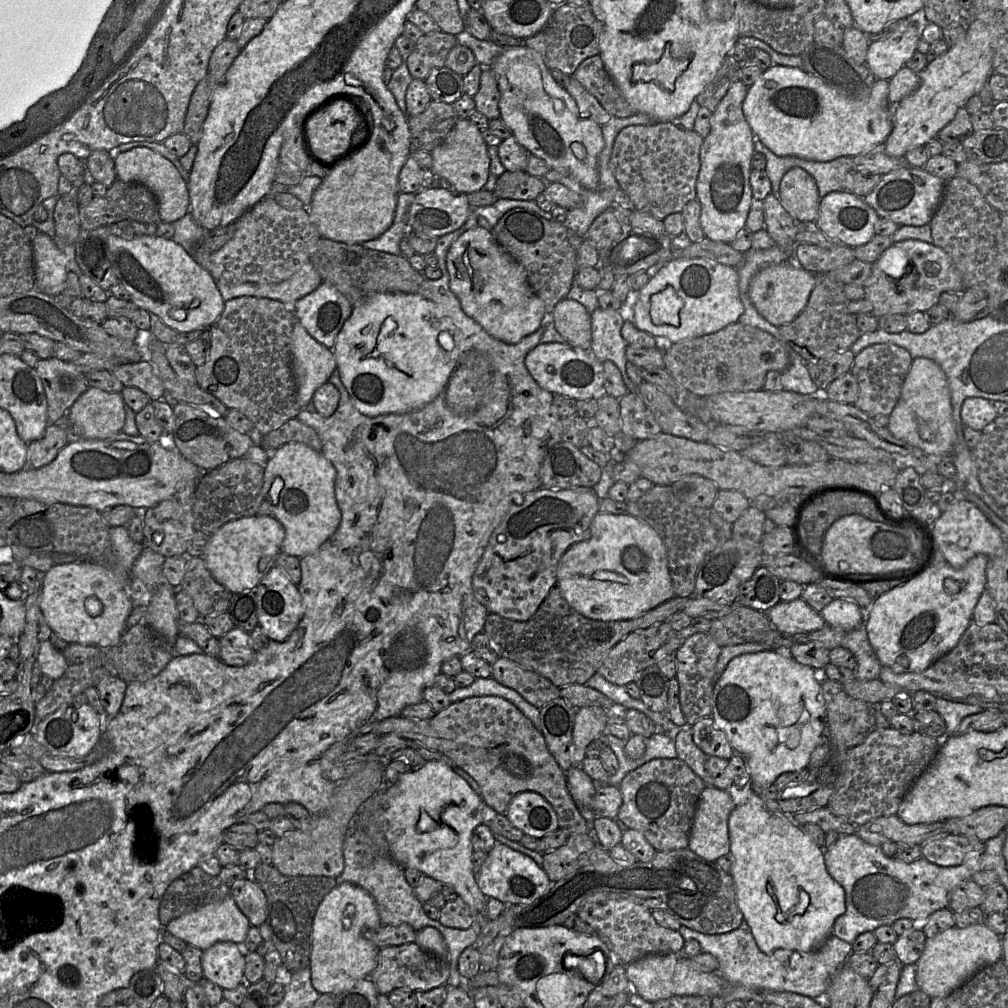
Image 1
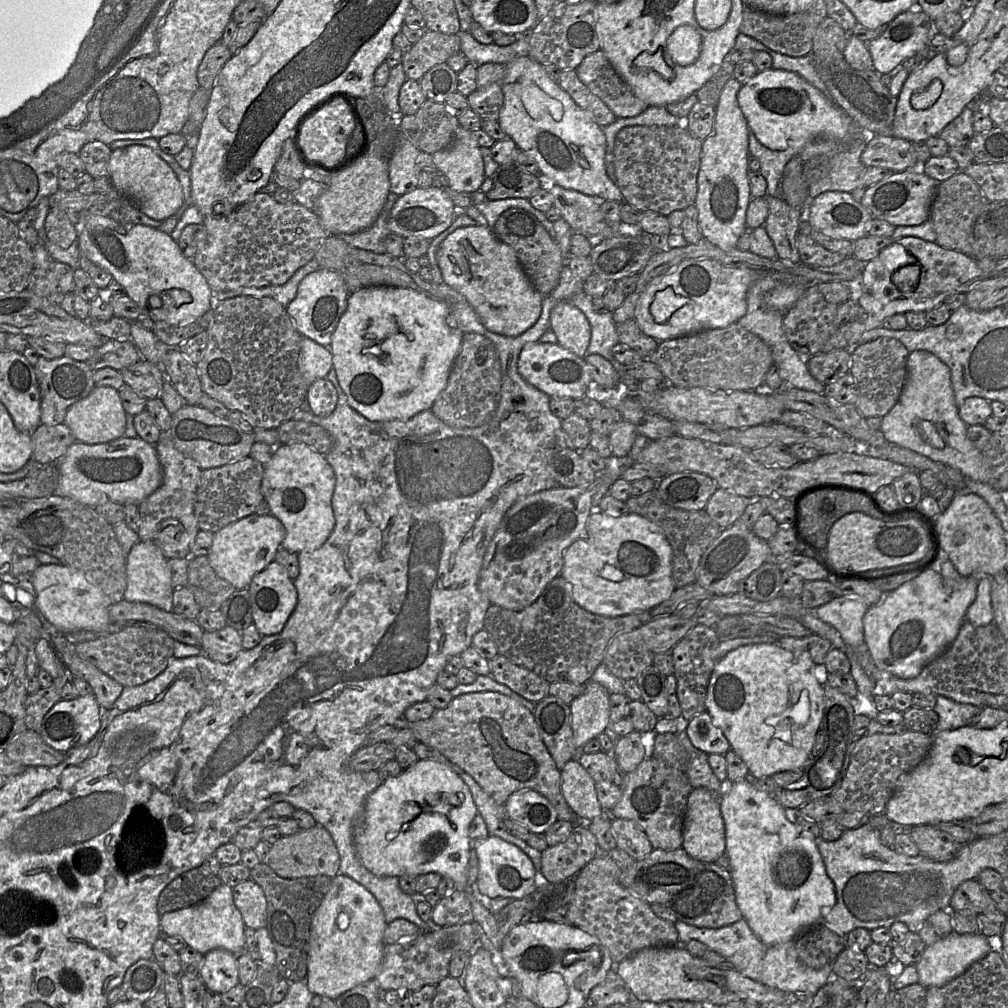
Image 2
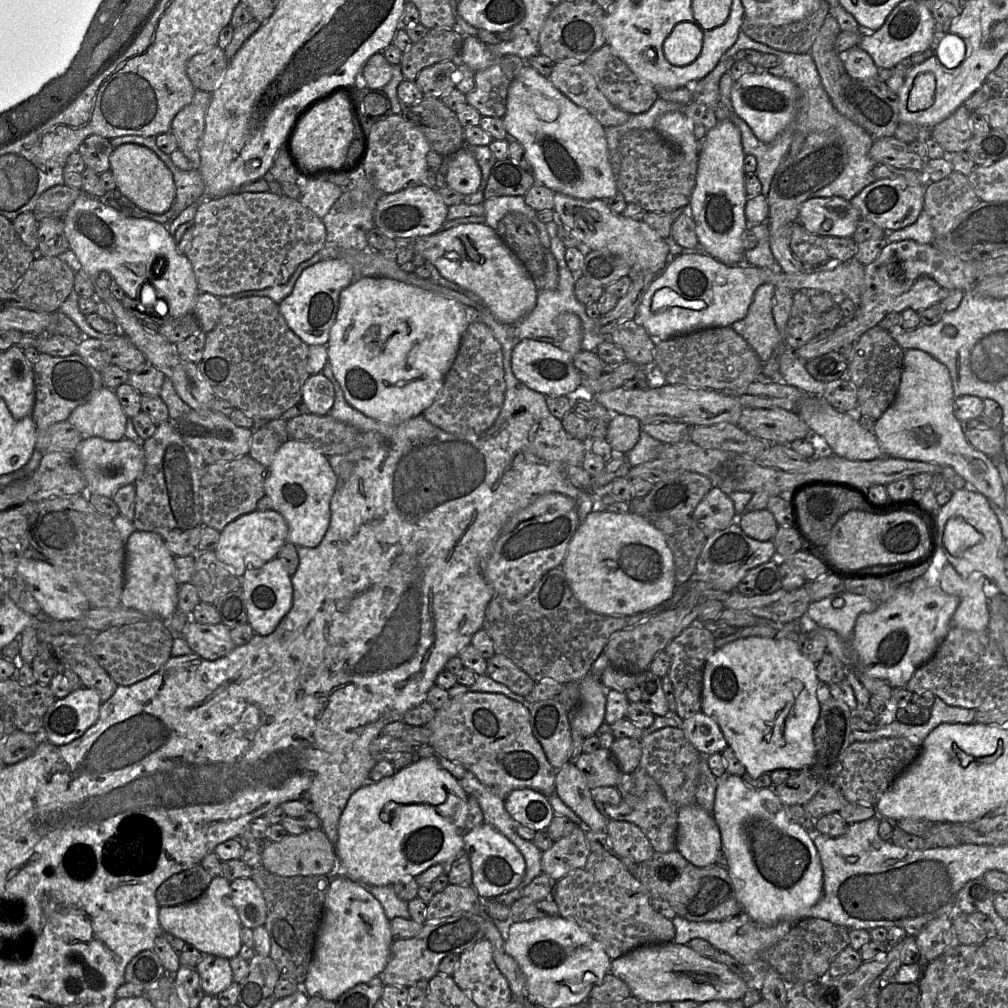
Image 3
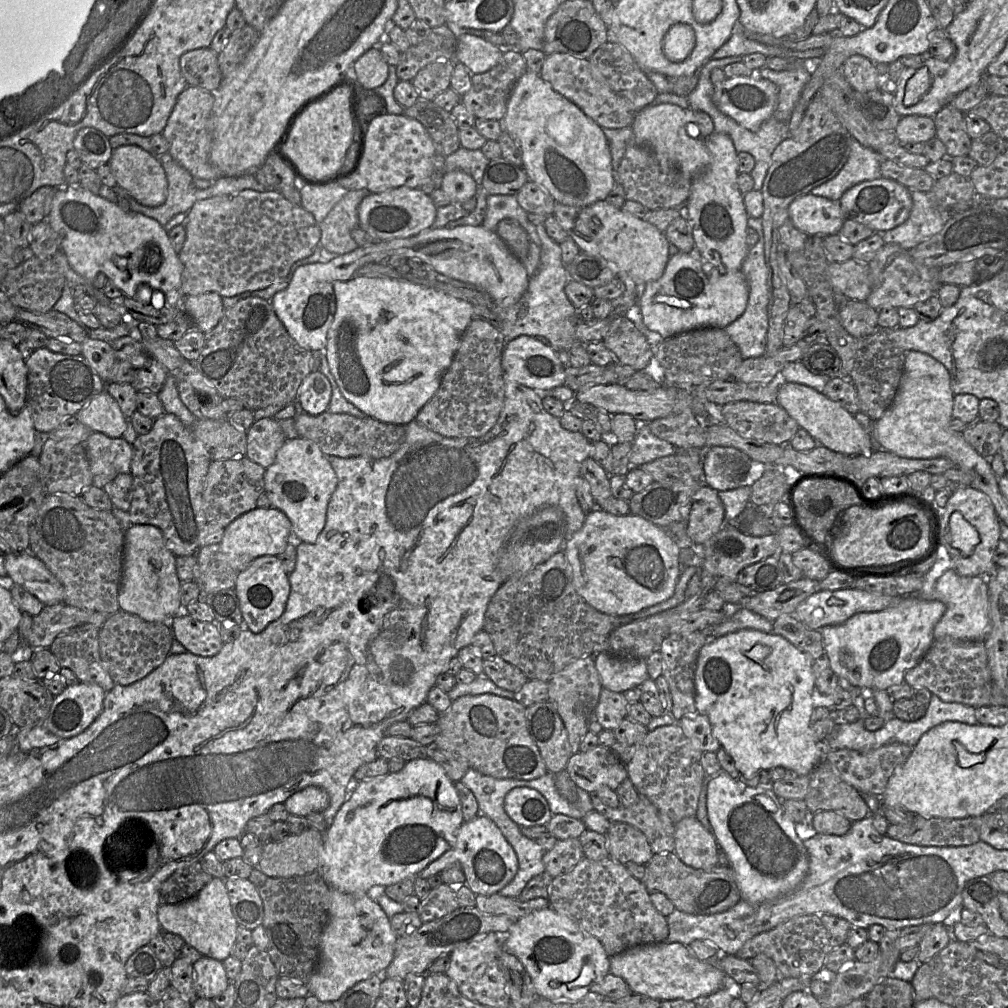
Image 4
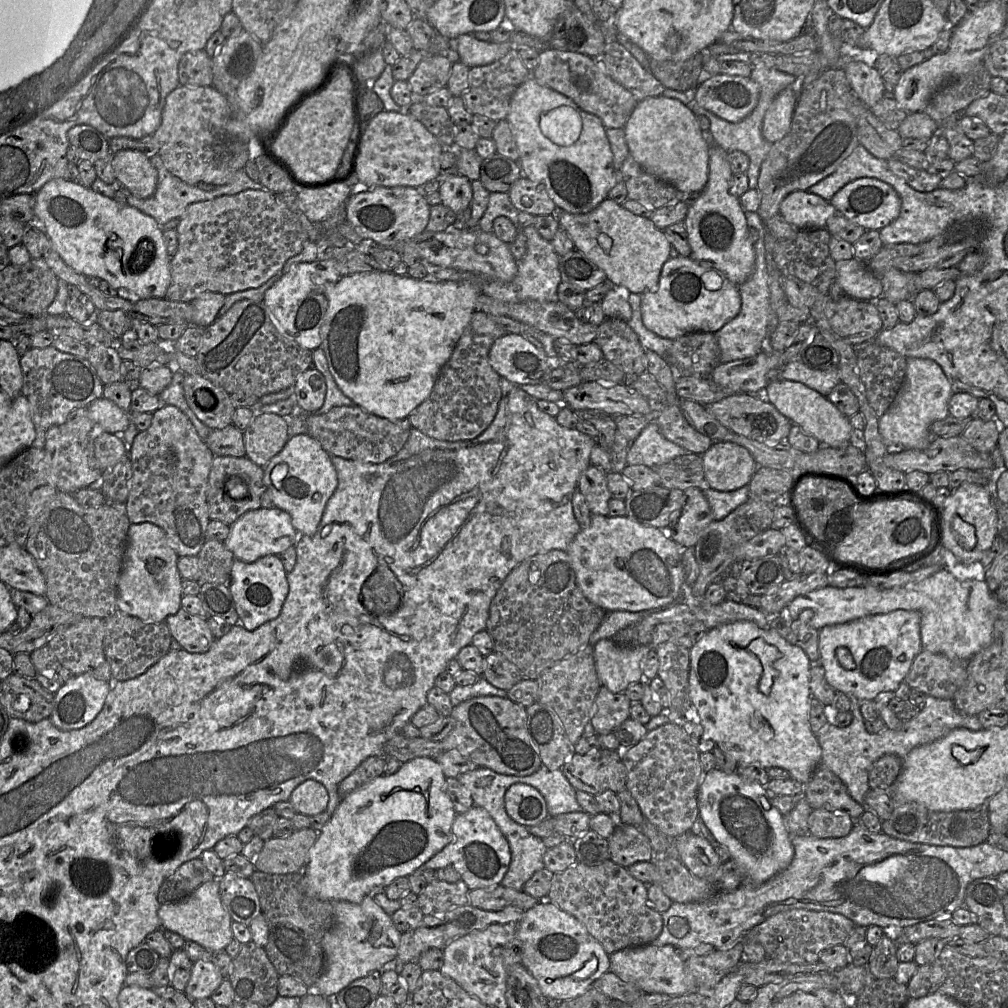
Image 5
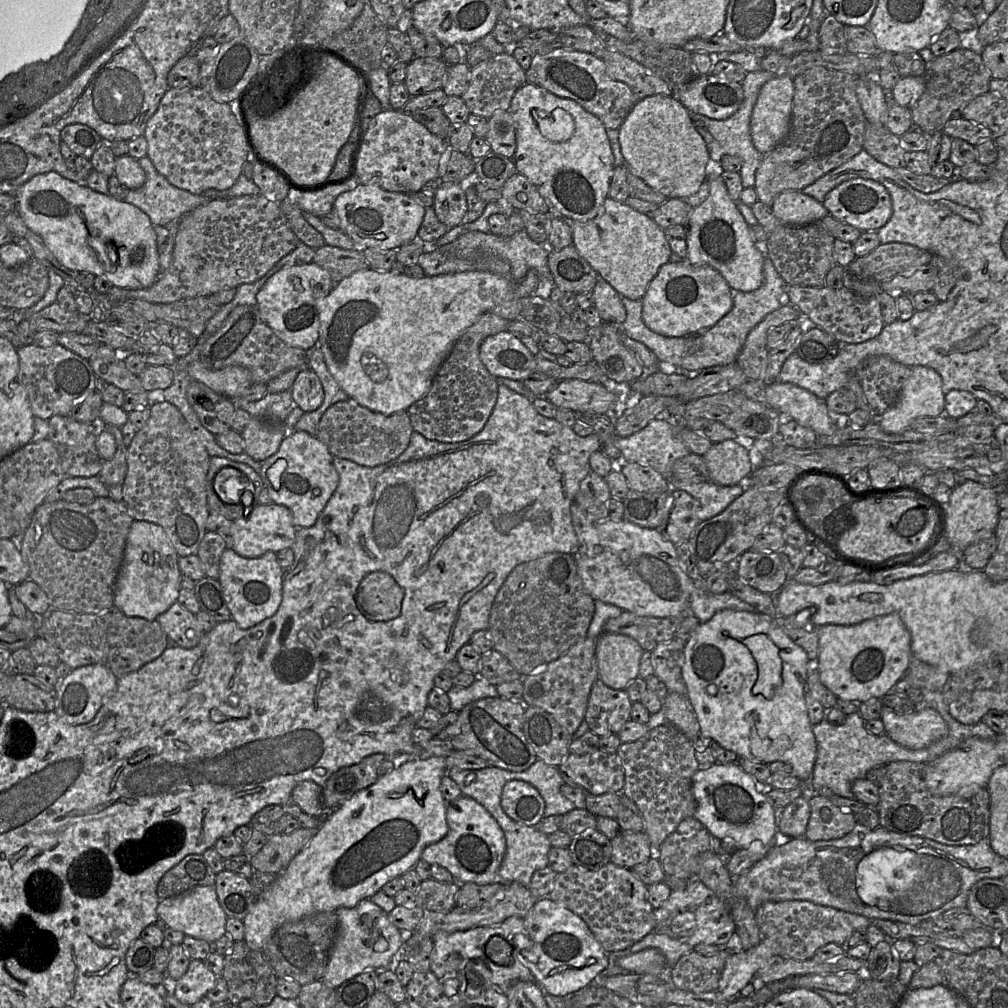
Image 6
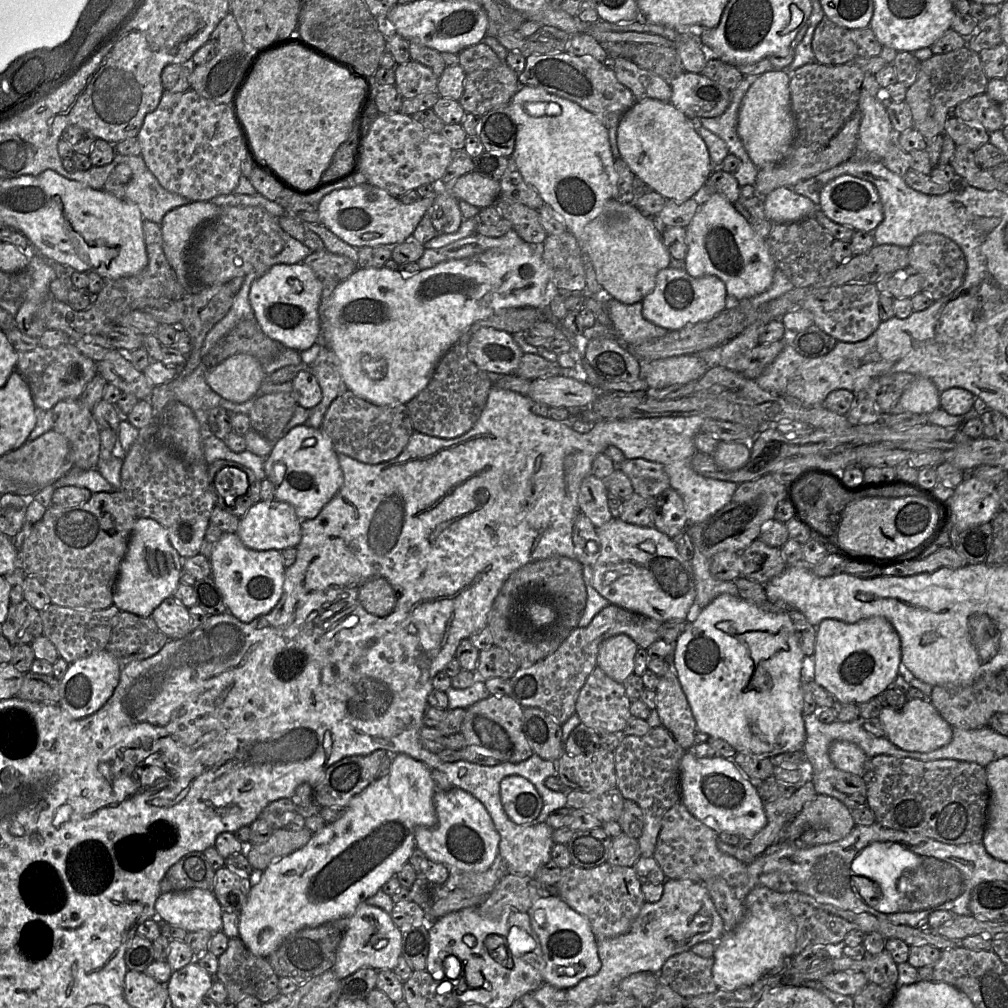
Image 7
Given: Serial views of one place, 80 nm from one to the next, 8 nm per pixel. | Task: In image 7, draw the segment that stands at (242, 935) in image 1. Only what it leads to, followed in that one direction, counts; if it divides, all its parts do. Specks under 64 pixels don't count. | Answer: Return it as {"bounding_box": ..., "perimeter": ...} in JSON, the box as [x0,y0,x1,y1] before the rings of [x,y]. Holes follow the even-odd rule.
{"bounding_box":[155,888,223,932],"perimeter":[[[199,888],[161,893],[155,902],[156,917],[161,923],[187,932],[222,931],[223,909],[214,893]]]}

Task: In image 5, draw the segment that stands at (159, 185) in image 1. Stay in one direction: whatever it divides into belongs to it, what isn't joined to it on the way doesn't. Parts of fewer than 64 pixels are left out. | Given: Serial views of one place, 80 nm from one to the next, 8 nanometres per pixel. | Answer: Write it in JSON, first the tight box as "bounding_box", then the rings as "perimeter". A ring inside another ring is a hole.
{"bounding_box":[112,149,158,198],"perimeter":[[[137,149],[120,150],[112,155],[115,179],[136,198],[151,197],[157,187],[158,172],[149,158]]]}

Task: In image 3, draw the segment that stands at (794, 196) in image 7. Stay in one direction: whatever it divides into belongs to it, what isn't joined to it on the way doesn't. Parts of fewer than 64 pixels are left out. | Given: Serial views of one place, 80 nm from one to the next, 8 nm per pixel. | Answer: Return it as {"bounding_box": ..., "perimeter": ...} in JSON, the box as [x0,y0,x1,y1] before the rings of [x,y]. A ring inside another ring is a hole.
{"bounding_box":[797,196,861,238],"perimeter":[[[832,196],[809,198],[803,202],[797,222],[818,236],[852,238],[861,219],[850,201]]]}

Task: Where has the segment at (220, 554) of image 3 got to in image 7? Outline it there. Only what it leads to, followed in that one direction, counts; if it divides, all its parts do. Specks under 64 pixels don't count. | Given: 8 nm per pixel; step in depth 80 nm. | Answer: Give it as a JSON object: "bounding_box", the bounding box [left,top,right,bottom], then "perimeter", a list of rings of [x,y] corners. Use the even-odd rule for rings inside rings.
{"bounding_box":[236,499,301,551],"perimeter":[[[275,499],[272,501],[259,501],[254,504],[247,514],[240,519],[236,534],[242,544],[251,550],[282,551],[287,548],[293,548],[301,540],[301,523],[294,508],[286,503]]]}

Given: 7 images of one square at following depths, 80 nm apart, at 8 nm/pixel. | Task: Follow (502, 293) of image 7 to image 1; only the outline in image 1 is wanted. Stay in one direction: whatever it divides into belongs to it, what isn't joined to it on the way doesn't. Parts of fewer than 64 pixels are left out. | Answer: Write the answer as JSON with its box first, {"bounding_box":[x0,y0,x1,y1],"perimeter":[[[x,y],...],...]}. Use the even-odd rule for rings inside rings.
{"bounding_box":[333,292,459,417],"perimeter":[[[380,292],[354,305],[333,352],[356,409],[369,417],[408,413],[442,394],[459,363],[458,348],[443,330],[443,308],[419,294]]]}

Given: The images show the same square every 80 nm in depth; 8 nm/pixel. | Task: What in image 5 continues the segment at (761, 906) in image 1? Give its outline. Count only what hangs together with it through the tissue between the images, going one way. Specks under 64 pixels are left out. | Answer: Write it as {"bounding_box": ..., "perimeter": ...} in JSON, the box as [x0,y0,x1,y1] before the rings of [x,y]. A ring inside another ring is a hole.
{"bounding_box":[697,767,792,883],"perimeter":[[[716,767],[704,774],[697,801],[699,817],[715,839],[728,848],[731,858],[745,875],[745,882],[764,883],[792,862],[792,836],[786,828],[785,816],[773,805],[773,795],[766,786]]]}

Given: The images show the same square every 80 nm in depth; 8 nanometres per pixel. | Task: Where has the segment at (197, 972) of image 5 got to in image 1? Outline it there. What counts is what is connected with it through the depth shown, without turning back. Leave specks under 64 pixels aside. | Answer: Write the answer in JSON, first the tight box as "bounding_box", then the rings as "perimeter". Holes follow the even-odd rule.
{"bounding_box":[203,942,245,989],"perimeter":[[[217,942],[203,951],[203,979],[224,989],[235,989],[244,981],[245,955],[242,945]]]}

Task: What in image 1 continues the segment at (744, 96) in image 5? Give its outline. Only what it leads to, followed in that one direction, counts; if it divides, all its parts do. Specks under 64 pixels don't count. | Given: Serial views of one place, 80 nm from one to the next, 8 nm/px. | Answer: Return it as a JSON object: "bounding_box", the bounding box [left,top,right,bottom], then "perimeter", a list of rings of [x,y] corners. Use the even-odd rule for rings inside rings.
{"bounding_box":[742,64,893,162],"perimeter":[[[773,64],[767,70],[763,71],[759,79],[756,80],[749,87],[747,96],[743,101],[742,110],[745,119],[747,120],[753,131],[753,134],[762,142],[763,145],[770,149],[775,155],[780,157],[796,156],[810,161],[829,162],[842,156],[857,156],[885,142],[893,128],[891,111],[891,105],[893,104],[889,102],[888,93],[889,80],[877,79],[871,89],[870,94],[867,97],[863,97],[861,99],[852,99],[841,95],[835,89],[826,85],[819,78],[809,74],[804,69]]]}

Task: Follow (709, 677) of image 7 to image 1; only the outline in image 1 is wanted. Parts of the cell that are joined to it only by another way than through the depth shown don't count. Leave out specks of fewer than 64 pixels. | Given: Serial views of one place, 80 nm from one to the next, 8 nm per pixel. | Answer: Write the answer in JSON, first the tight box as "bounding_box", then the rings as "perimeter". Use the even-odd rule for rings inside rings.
{"bounding_box":[712,647,826,785],"perimeter":[[[780,647],[776,650],[766,650],[756,653],[742,654],[733,658],[720,677],[716,680],[712,695],[712,713],[716,729],[724,731],[727,739],[731,743],[735,753],[742,755],[746,761],[748,771],[751,776],[751,782],[758,785],[774,784],[776,779],[785,772],[794,772],[802,769],[808,769],[812,752],[819,743],[820,736],[825,727],[826,708],[821,692],[821,678],[818,671],[810,666],[797,662],[791,655],[789,648]]]}

